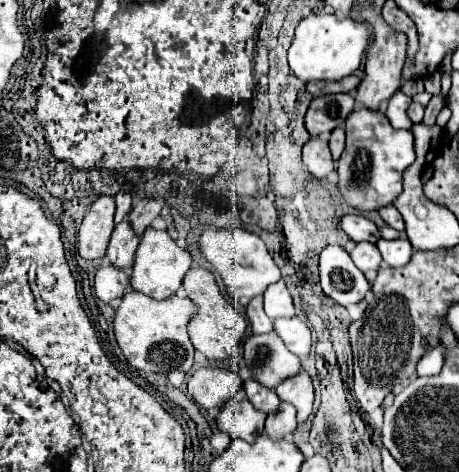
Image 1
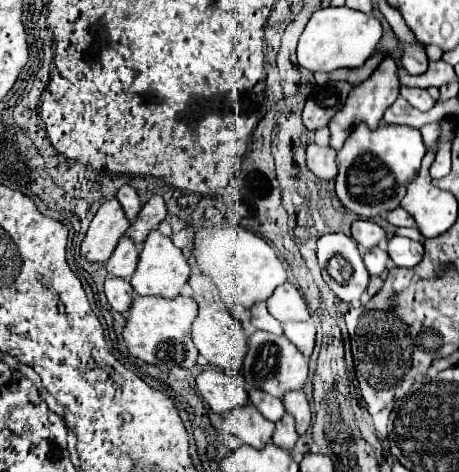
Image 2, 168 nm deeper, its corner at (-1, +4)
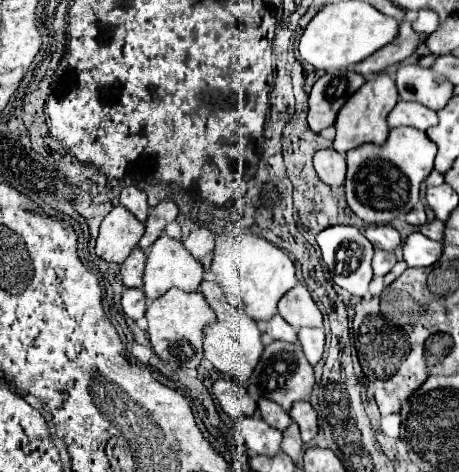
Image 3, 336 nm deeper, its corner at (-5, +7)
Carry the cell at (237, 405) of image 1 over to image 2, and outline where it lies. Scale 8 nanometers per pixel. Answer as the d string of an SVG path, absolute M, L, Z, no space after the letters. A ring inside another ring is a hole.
M248 405L248 407L240 407L240 409L224 415L224 429L228 433L238 435L242 439L242 443L246 443L254 449L262 449L264 445L270 443L276 427L272 421L264 419L260 415L260 411L256 411L256 407Z

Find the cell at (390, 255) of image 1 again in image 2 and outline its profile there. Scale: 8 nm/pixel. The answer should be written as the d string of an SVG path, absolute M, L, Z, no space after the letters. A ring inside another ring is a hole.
M392 237L386 249L396 267L416 267L424 257L424 245L406 237Z

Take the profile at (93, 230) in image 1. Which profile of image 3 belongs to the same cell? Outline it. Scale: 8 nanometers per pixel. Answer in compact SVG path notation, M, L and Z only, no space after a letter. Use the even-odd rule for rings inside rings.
M118 204L102 220L94 252L106 262L122 264L128 252L138 246L142 234L144 224L136 220L122 204Z

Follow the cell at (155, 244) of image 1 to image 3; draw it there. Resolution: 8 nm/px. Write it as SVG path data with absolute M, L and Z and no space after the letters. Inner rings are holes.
M162 234L154 244L152 248L148 250L148 256L146 256L146 270L144 270L144 294L152 300L152 298L158 298L162 296L168 288L180 288L184 292L196 292L196 288L200 286L202 282L202 274L204 274L204 268L202 264L184 248L184 244L180 240L174 240L174 238L168 238L166 234Z

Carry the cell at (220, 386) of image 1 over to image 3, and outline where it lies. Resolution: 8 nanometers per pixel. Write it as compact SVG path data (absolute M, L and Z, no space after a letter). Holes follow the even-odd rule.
M218 378L212 386L212 392L214 392L216 400L220 402L222 410L228 412L232 418L252 416L256 412L256 402L250 398L246 388L242 388L234 380Z

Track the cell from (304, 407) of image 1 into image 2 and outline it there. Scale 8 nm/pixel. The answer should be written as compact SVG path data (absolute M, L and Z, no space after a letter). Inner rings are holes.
M290 391L282 401L284 401L286 411L296 419L296 433L304 435L306 429L310 427L310 419L312 419L310 405L308 405L304 391Z

